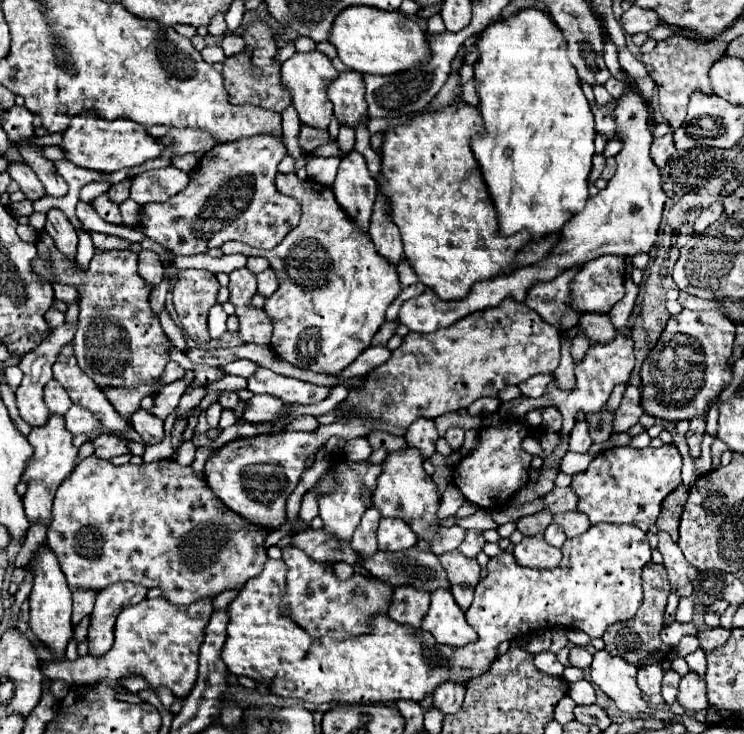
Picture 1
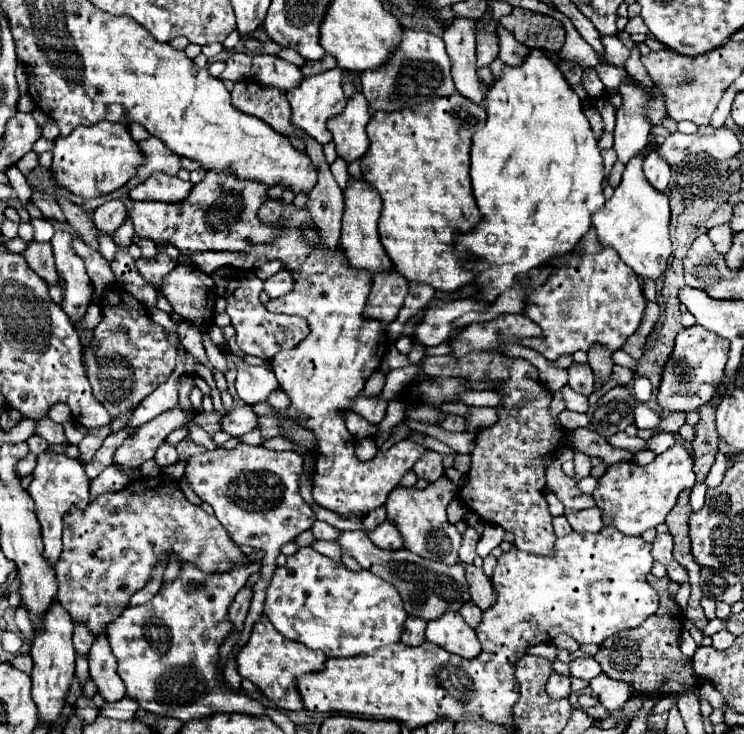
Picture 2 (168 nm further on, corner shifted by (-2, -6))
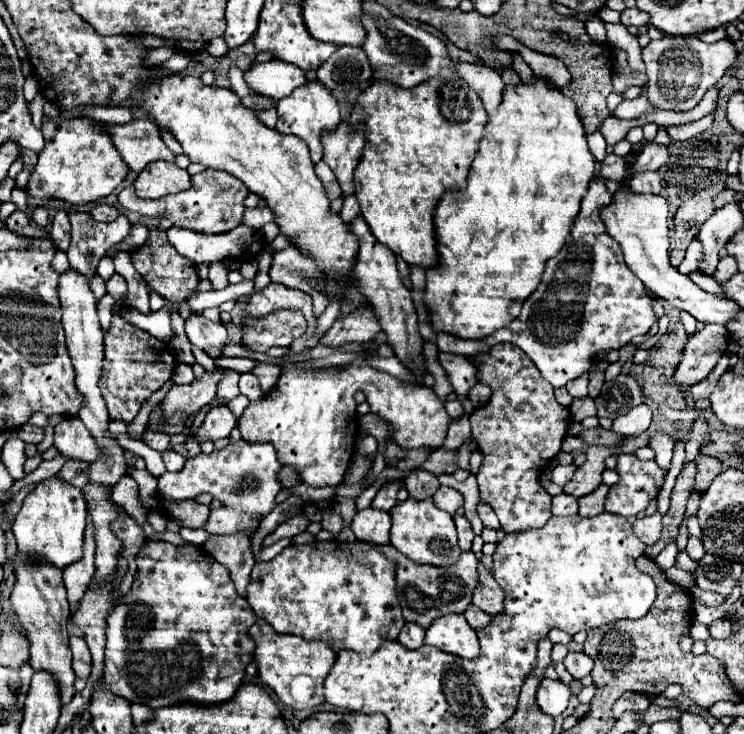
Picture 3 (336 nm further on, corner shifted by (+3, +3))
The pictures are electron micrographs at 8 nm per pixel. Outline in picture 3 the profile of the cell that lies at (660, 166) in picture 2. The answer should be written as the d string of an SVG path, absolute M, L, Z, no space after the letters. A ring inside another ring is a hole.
M642 171L642 173L634 173L628 185L634 193L660 193L662 191L660 181L662 179L658 171Z

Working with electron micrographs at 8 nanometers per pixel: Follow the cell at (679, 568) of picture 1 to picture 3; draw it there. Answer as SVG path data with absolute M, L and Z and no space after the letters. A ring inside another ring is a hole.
M654 513L650 517L636 519L634 521L634 533L642 543L654 545L662 535L662 517L658 513Z

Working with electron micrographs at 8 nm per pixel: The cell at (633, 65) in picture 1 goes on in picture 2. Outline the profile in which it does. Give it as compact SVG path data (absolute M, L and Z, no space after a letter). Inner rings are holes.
M601 36L601 44L605 50L605 62L613 66L623 66L625 60L629 58L629 50L617 36Z

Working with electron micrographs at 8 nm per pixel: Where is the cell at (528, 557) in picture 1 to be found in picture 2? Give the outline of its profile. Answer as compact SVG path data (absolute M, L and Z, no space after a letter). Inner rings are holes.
M473 352L465 358L429 356L423 360L423 372L435 378L489 380L497 384L497 392L503 398L497 406L498 422L477 434L477 442L471 452L473 462L467 476L469 480L467 486L459 490L459 496L485 522L497 524L505 532L511 532L515 536L515 548L529 554L551 554L557 536L553 534L551 514L543 496L547 468L543 456L555 454L559 440L565 438L565 428L559 424L557 416L549 414L553 394L541 384L537 368L523 358Z

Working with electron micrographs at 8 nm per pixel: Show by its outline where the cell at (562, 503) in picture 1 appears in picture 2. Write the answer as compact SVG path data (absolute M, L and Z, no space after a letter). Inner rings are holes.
M553 460L547 466L547 488L551 488L555 492L555 496L569 510L583 510L583 508L593 508L595 506L593 496L591 494L583 494L577 488L577 482L573 482L573 478L563 474L559 460Z

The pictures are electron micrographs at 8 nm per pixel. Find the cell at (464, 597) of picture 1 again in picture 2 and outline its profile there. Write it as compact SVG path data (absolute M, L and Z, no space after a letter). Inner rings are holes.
M467 602L463 608L461 608L461 616L465 618L465 622L471 626L471 628L477 628L479 622L481 622L481 610L477 606L473 606L473 602Z

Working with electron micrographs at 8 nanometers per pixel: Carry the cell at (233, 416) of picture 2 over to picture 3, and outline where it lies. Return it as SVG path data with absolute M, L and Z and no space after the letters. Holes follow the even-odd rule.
M214 405L206 413L204 423L196 429L198 441L216 441L228 437L230 431L236 427L236 415L228 409L228 405Z

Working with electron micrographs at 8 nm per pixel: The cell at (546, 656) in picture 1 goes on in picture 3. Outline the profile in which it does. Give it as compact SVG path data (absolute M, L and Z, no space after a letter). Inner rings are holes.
M542 679L540 687L538 687L536 701L538 701L538 707L544 713L556 717L568 707L570 695L572 695L570 689L562 681L558 681L558 679Z

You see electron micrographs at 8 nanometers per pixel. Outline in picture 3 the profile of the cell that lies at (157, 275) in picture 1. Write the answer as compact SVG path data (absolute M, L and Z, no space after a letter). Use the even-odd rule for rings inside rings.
M76 211L68 213L68 217L72 223L72 239L66 255L70 267L86 277L96 271L98 261L106 255L106 251L124 241L132 231L132 223L126 215L118 215L112 223L100 223L100 227L90 213Z

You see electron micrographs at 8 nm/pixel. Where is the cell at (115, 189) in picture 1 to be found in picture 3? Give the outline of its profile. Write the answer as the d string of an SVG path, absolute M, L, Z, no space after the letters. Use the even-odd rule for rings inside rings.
M100 203L100 205L96 205L96 207L92 209L90 215L92 215L96 221L106 221L106 223L110 223L110 221L114 221L114 219L118 217L118 209L112 207L112 205Z

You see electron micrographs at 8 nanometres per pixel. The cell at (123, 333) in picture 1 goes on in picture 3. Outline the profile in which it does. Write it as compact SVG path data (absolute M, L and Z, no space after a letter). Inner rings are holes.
M114 313L110 327L104 331L104 365L100 377L100 391L106 401L110 419L130 423L140 411L142 401L160 389L174 373L174 353L166 341L156 339L148 331L128 323L124 315Z

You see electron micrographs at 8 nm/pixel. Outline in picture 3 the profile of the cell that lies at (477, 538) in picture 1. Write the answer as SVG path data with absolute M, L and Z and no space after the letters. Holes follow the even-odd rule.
M454 515L454 523L456 523L456 529L458 529L460 551L466 553L466 551L470 551L470 545L472 545L472 539L474 539L472 525L470 525L470 521L464 515Z

